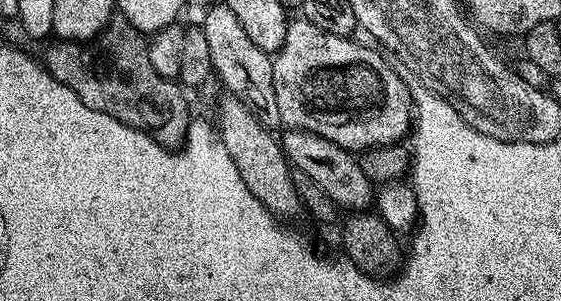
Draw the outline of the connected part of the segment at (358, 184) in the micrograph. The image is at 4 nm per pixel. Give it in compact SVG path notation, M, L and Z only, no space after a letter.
M286 130L279 142L285 157L294 168L311 177L327 198L330 198L342 212L352 213L372 208L375 203L375 184L363 173L360 158L352 151L344 151L339 145L327 141L310 131Z

